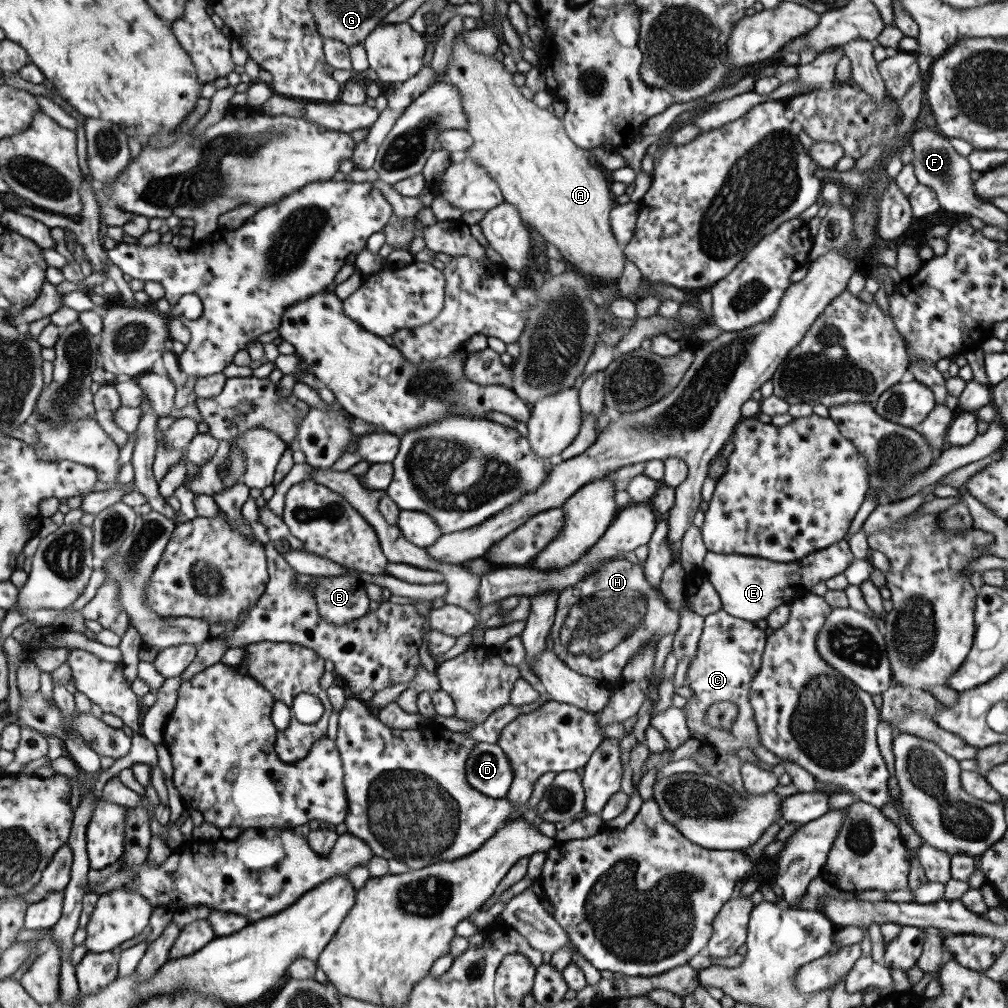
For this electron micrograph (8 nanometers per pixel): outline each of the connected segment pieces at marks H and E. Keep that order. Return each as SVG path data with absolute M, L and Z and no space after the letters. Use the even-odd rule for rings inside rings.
M621 558L597 563L591 575L559 592L556 601L554 622L548 632L552 640L551 651L571 670L593 678L608 690L619 688L623 682L621 671L624 664L641 647L647 643L655 645L664 634L674 633L678 628L677 612L668 609L659 590L655 591L647 585L641 564L633 564Z
M843 539L794 562L771 562L753 556L707 551L701 572L712 585L721 602L721 609L727 615L755 624L767 619L767 615L777 606L790 606L794 599L810 594L811 587L842 574L853 558Z

